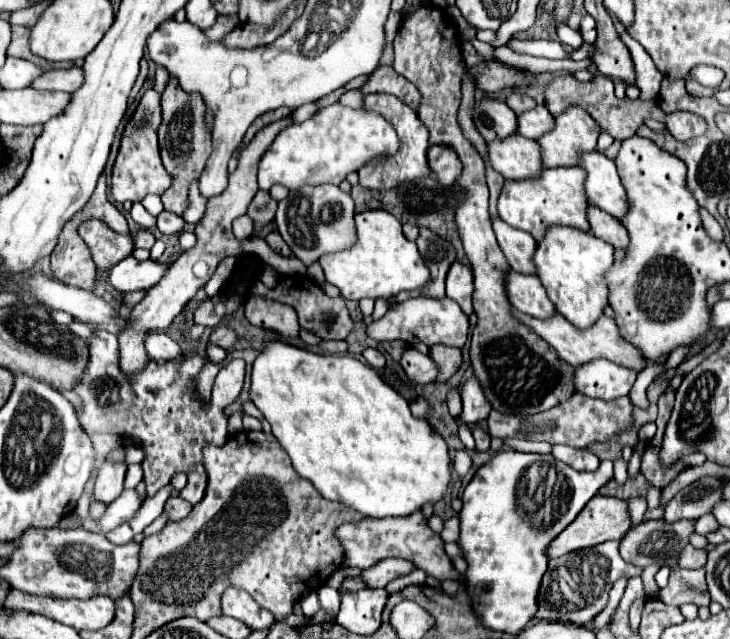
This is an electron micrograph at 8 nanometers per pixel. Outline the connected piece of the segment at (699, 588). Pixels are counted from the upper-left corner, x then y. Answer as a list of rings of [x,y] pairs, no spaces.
[[[672,568],[668,586],[660,590],[660,600],[668,606],[682,606],[686,602],[692,602],[696,606],[708,606],[710,594],[706,586],[706,570]]]

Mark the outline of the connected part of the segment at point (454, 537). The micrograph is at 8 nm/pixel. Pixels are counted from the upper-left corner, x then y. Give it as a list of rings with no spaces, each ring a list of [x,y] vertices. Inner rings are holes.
[[[454,516],[454,518],[448,518],[444,522],[444,530],[442,530],[442,540],[444,542],[458,542],[460,538],[460,518]]]

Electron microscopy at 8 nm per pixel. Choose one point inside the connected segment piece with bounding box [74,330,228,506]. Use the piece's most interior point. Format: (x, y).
(159, 409)

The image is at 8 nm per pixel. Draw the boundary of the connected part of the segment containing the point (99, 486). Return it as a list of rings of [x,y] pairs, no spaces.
[[[104,462],[98,472],[98,478],[96,478],[94,498],[104,504],[110,504],[114,498],[118,498],[122,494],[124,476],[126,476],[126,464]]]

